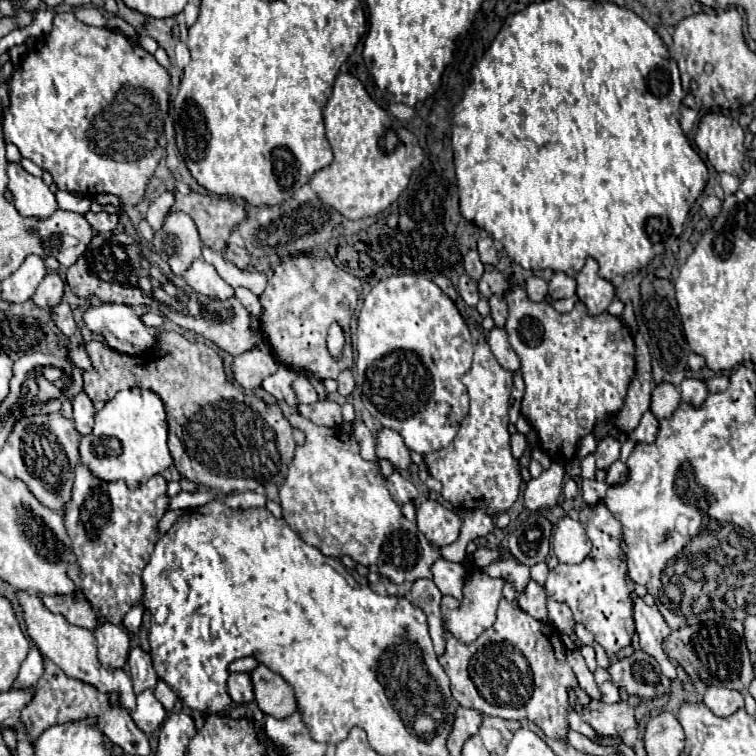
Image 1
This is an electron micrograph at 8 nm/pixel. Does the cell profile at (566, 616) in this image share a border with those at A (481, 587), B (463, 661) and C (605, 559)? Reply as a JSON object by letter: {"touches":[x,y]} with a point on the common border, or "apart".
{"A":"apart","B":{"touches":[553,628]},"C":{"touches":[568,608]}}

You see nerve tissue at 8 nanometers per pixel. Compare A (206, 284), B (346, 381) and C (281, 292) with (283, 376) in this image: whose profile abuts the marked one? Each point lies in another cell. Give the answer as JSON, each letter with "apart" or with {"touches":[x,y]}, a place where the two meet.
{"A":"apart","B":"apart","C":{"touches":[290,366]}}

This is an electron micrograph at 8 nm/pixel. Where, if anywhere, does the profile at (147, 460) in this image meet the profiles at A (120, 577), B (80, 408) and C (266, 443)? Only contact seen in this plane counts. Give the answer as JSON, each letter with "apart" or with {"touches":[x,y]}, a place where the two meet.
{"A":{"touches":[116,480]},"B":{"touches":[92,427]},"C":{"touches":[164,408]}}

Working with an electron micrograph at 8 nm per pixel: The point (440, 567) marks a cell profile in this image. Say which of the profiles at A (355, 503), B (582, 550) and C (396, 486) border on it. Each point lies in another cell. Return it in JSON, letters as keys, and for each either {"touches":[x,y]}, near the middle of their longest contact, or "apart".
{"A":{"touches":[432,565]},"B":"apart","C":"apart"}

